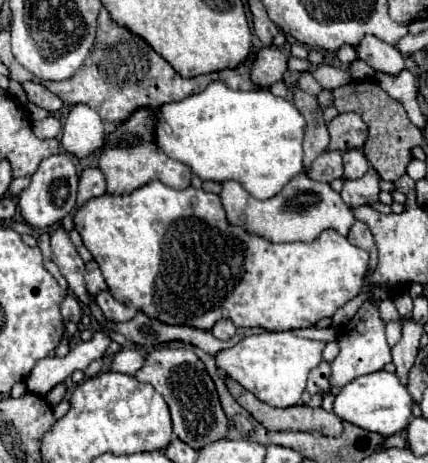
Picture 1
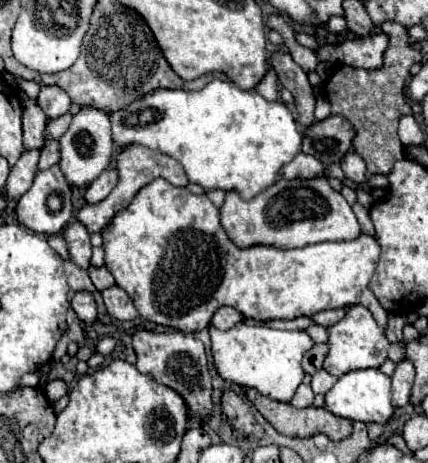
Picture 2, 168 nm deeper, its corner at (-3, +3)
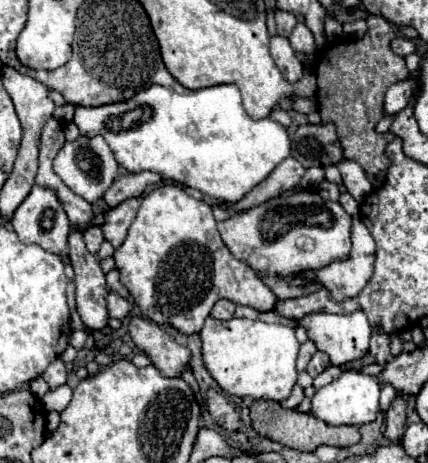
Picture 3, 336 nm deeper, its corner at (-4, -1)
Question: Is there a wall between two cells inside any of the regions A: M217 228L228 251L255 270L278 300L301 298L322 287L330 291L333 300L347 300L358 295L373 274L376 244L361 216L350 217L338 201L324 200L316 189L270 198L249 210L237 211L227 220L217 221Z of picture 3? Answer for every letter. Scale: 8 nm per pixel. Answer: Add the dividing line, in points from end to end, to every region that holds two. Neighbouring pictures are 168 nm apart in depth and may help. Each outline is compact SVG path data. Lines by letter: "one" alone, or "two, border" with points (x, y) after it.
A: two, border (351, 216), (348, 256), (290, 279), (294, 284), (317, 280), (323, 286)

